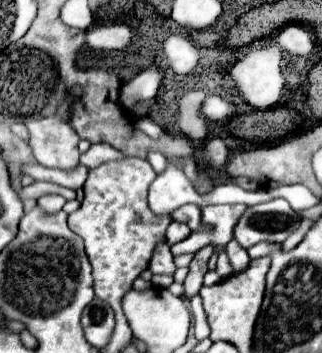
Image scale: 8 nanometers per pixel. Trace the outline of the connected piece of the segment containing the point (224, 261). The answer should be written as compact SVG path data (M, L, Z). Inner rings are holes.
M224 251L221 252L218 256L215 271L221 278L225 278L233 273L233 268L231 266L229 258Z

